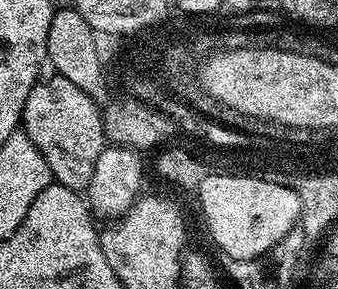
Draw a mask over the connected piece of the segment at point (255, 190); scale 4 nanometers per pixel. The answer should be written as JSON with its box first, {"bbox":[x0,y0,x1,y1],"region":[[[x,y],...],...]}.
{"bbox":[197,174,302,260],"region":[[[215,174],[199,185],[197,194],[203,220],[211,231],[211,240],[229,259],[258,260],[266,257],[293,230],[302,212],[301,198],[291,196],[291,192],[283,188],[275,188],[275,184],[259,184],[259,180],[220,180]]]}

